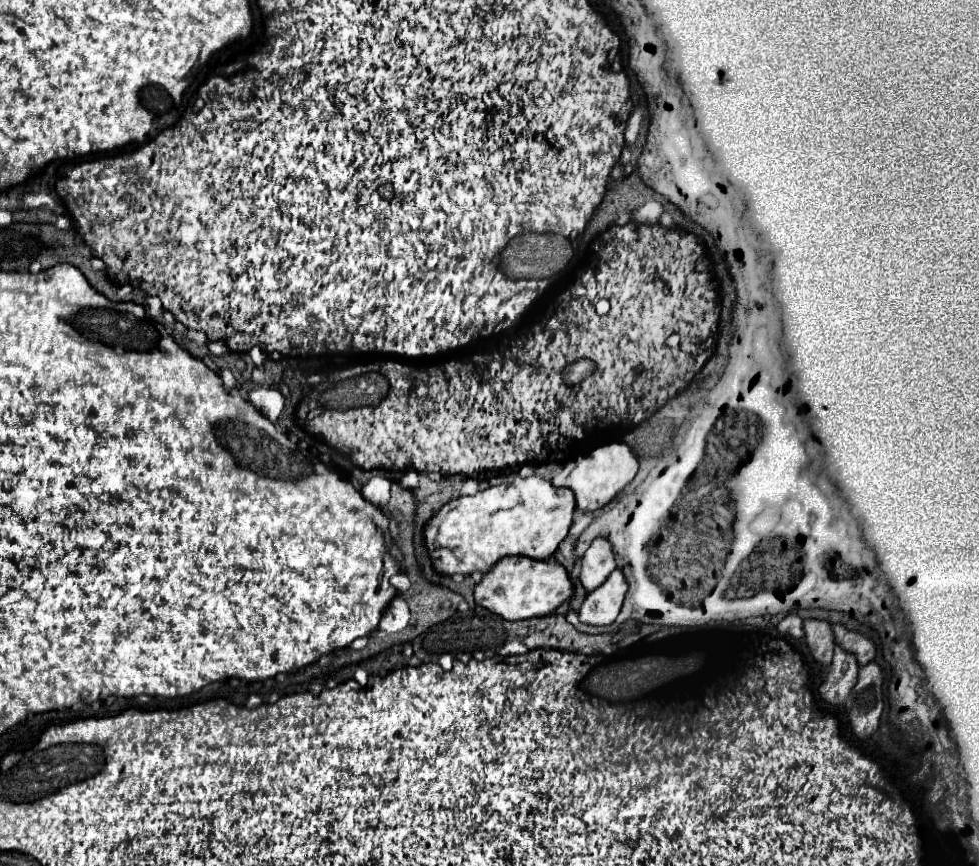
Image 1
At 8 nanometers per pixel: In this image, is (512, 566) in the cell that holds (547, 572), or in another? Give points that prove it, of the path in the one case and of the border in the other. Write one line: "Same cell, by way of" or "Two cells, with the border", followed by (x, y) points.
Same cell, by way of (544, 577)

